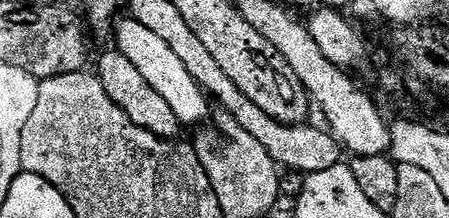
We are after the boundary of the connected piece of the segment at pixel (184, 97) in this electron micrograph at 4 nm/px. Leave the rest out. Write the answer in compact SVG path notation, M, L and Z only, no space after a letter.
M130 17L123 18L120 18L115 25L114 46L122 55L129 57L129 61L133 61L137 73L141 73L141 77L145 77L145 81L150 87L157 89L157 93L161 93L161 97L165 97L165 101L169 101L169 109L173 109L173 113L177 113L180 124L201 122L207 115L209 99L203 88L197 85L197 81L193 77L189 77L189 69L185 69L185 65L181 65L181 57L177 57L177 53L173 53L173 49L169 49L169 45L165 45L165 41L161 41L161 37L157 37L152 31L145 29L145 25L141 25L141 21Z

